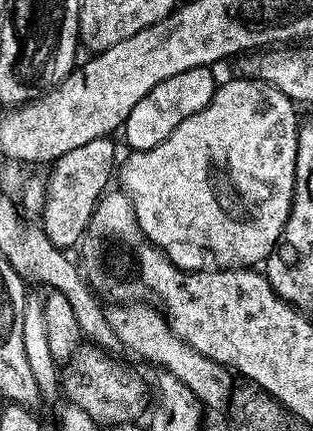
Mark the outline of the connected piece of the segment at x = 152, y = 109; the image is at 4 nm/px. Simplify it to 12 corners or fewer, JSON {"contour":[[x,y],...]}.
{"contour":[[208,67],[159,81],[127,117],[128,150],[155,149],[212,101]]}

